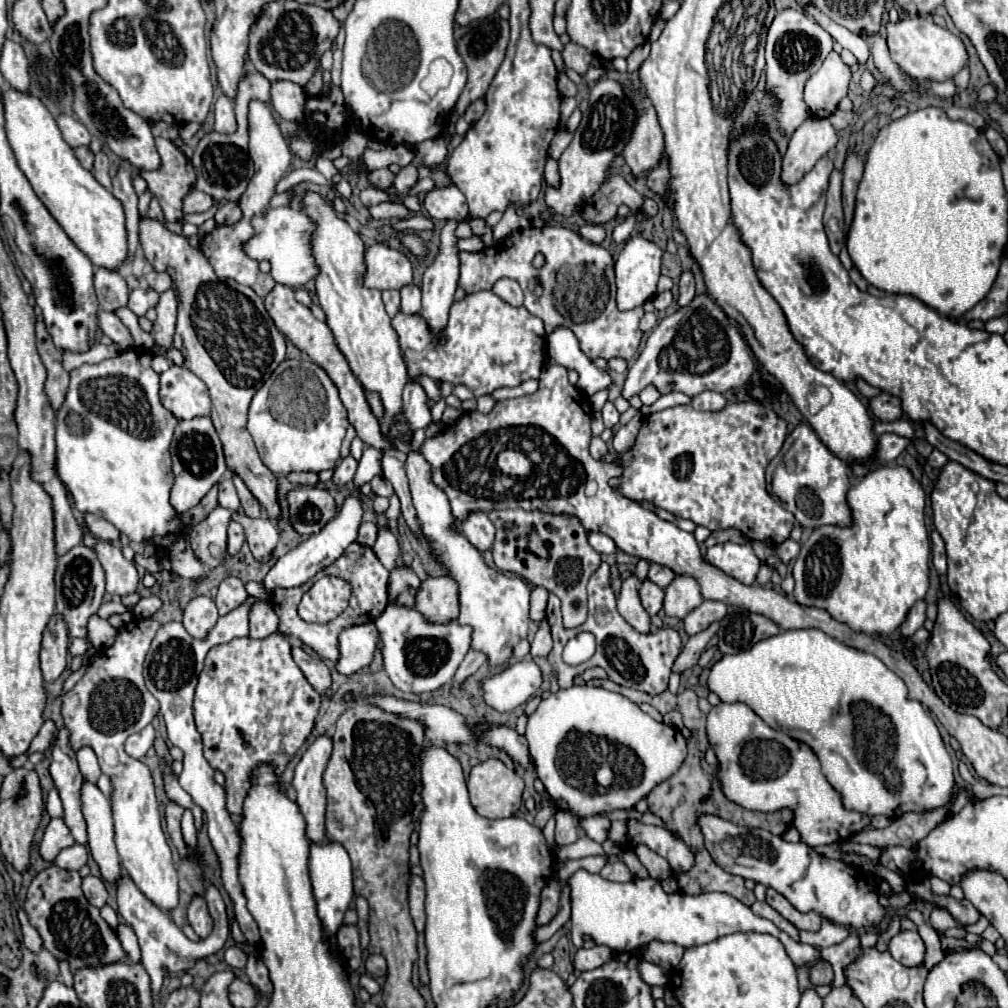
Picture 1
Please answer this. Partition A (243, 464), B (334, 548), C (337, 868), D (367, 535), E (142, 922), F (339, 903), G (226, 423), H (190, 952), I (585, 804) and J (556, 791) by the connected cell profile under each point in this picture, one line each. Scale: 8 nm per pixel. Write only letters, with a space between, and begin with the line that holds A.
A G
B
C F
D
E H
I J

